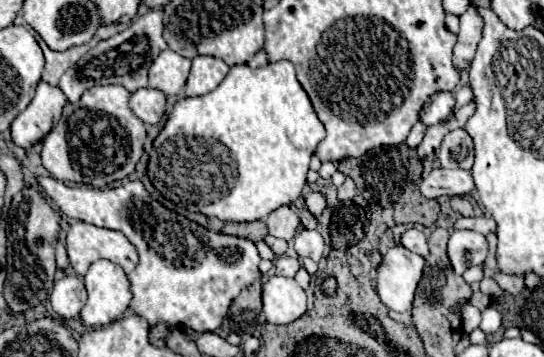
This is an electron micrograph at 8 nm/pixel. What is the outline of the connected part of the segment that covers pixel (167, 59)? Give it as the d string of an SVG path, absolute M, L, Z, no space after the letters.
M166 49L162 51L150 67L150 87L162 91L164 95L178 95L188 79L190 59Z

